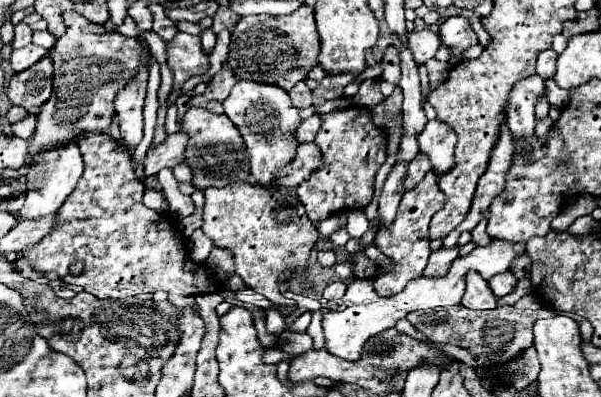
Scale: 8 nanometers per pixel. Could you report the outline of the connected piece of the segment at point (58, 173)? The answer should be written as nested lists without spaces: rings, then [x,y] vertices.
[[[71,140],[71,144],[59,144],[59,148],[47,148],[47,152],[39,152],[39,158],[51,158],[49,162],[31,164],[27,166],[27,198],[25,206],[21,210],[21,220],[29,218],[43,218],[49,214],[55,214],[67,196],[75,190],[75,184],[79,176],[83,174],[83,158],[77,146],[77,140]]]

